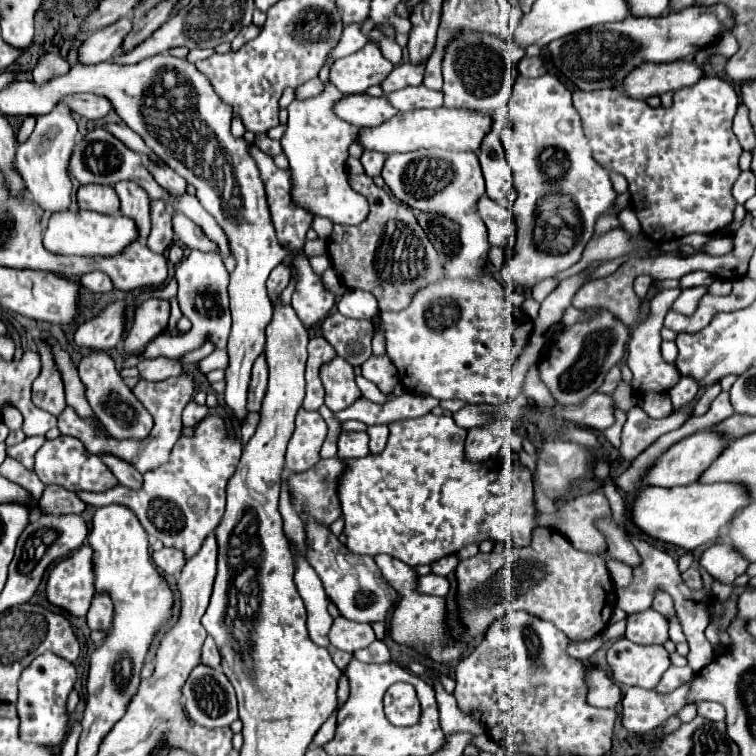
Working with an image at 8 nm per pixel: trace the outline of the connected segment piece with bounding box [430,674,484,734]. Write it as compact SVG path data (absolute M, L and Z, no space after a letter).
M432 674L430 682L436 690L436 698L438 698L438 706L440 706L440 726L444 730L444 734L452 734L452 732L472 732L472 734L480 734L480 730L484 730L484 726L472 718L468 718L456 704L456 698L452 694L448 694L442 686L442 682Z

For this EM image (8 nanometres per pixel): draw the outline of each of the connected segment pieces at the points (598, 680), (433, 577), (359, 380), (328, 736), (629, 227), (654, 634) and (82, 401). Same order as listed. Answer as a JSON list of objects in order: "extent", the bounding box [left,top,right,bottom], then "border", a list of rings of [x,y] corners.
[{"extent":[586,668,620,708],"border":[[[588,668],[586,672],[586,700],[596,708],[614,708],[620,700],[620,688],[602,668]]]},{"extent":[418,574,450,596],"border":[[[428,574],[418,578],[418,592],[430,594],[430,596],[448,596],[450,592],[450,582],[444,576],[438,574]]]},{"extent":[355,375,387,404],"border":[[[362,375],[356,376],[355,381],[363,397],[379,404],[384,404],[387,401],[387,397],[380,392],[377,386],[365,379]]]},{"extent":[314,714,336,746],"border":[[[332,714],[324,724],[322,724],[322,728],[320,728],[320,732],[314,736],[314,744],[316,746],[324,746],[324,744],[328,744],[332,738],[334,738],[334,724],[336,722],[336,714]]]},{"extent":[618,207,641,234],"border":[[[627,207],[622,210],[618,216],[622,227],[630,234],[641,233],[641,225],[632,207]]]},{"extent":[624,608,668,646],"border":[[[652,608],[638,614],[630,614],[624,636],[636,644],[662,646],[668,640],[668,620]]]},{"extent":[50,338,94,416],"border":[[[50,338],[52,344],[54,344],[54,358],[56,358],[56,366],[62,374],[62,380],[64,380],[64,388],[66,388],[66,402],[68,406],[72,406],[80,416],[94,416],[94,412],[90,410],[88,402],[86,402],[86,396],[84,396],[84,388],[82,388],[82,382],[78,378],[78,372],[76,368],[72,366],[72,360],[70,356],[60,350],[58,342],[54,338]]]}]

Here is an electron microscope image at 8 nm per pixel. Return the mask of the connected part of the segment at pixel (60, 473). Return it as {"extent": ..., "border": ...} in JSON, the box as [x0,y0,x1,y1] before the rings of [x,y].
{"extent":[34,436,118,492],"border":[[[58,436],[56,440],[46,440],[44,446],[36,452],[34,470],[44,484],[58,484],[68,490],[86,490],[86,492],[104,492],[110,486],[116,486],[118,480],[110,468],[94,454],[90,454],[78,438]]]}

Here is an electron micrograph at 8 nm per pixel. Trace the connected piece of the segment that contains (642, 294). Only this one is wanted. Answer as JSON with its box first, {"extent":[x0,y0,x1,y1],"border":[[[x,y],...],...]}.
{"extent":[634,275,653,298],"border":[[[642,275],[635,279],[634,281],[634,291],[640,298],[645,298],[648,290],[653,283],[653,280],[648,275]]]}

